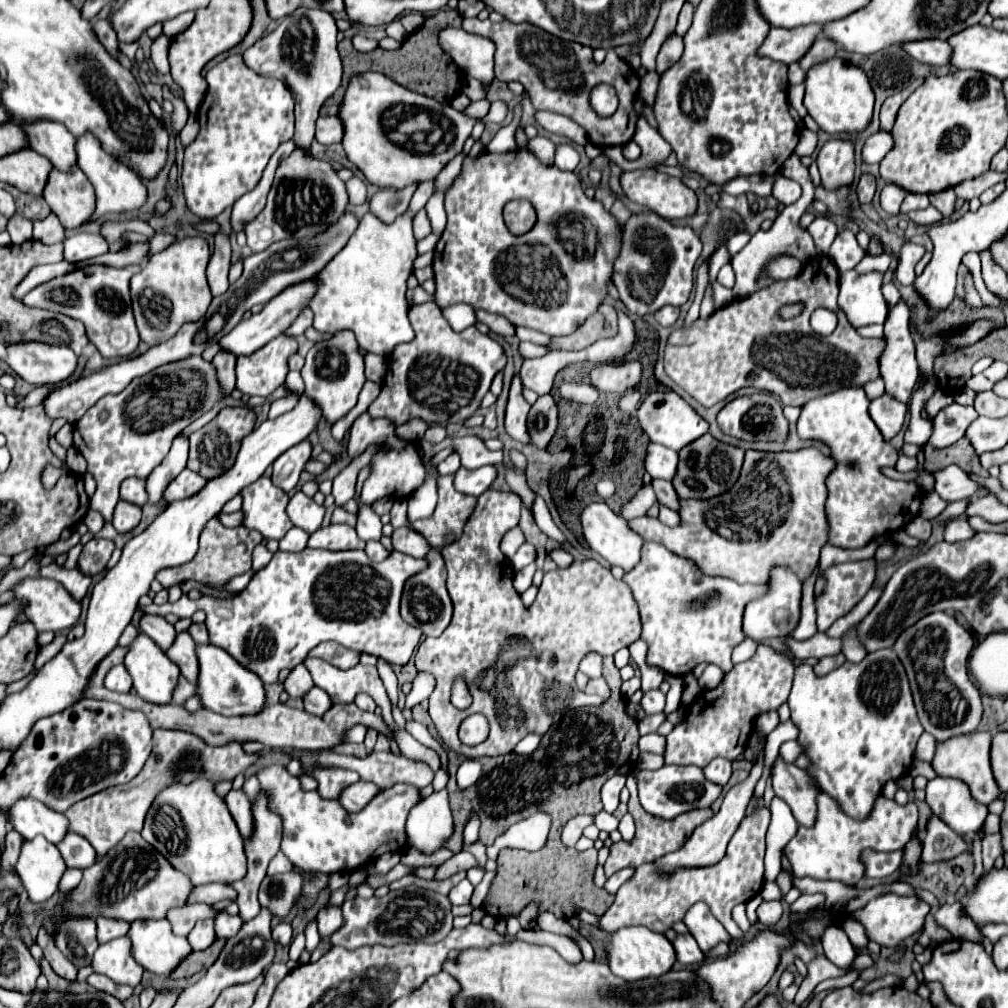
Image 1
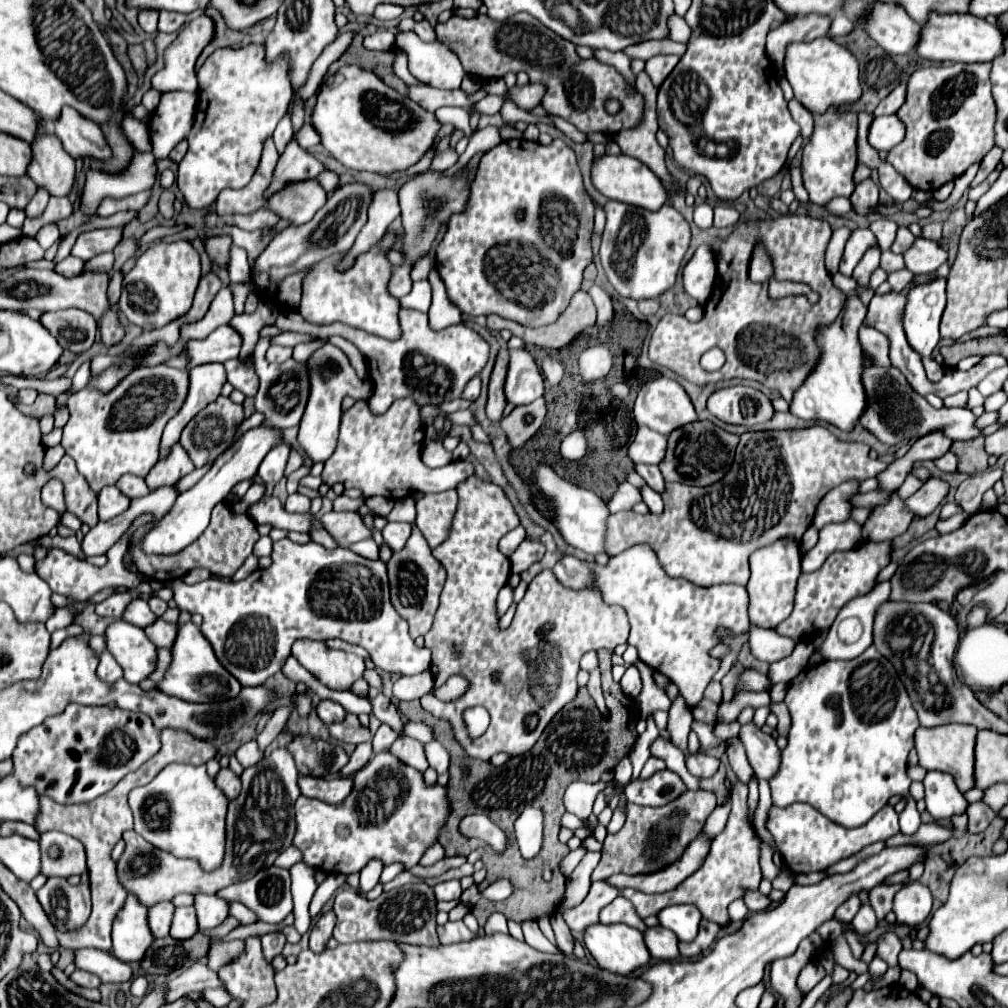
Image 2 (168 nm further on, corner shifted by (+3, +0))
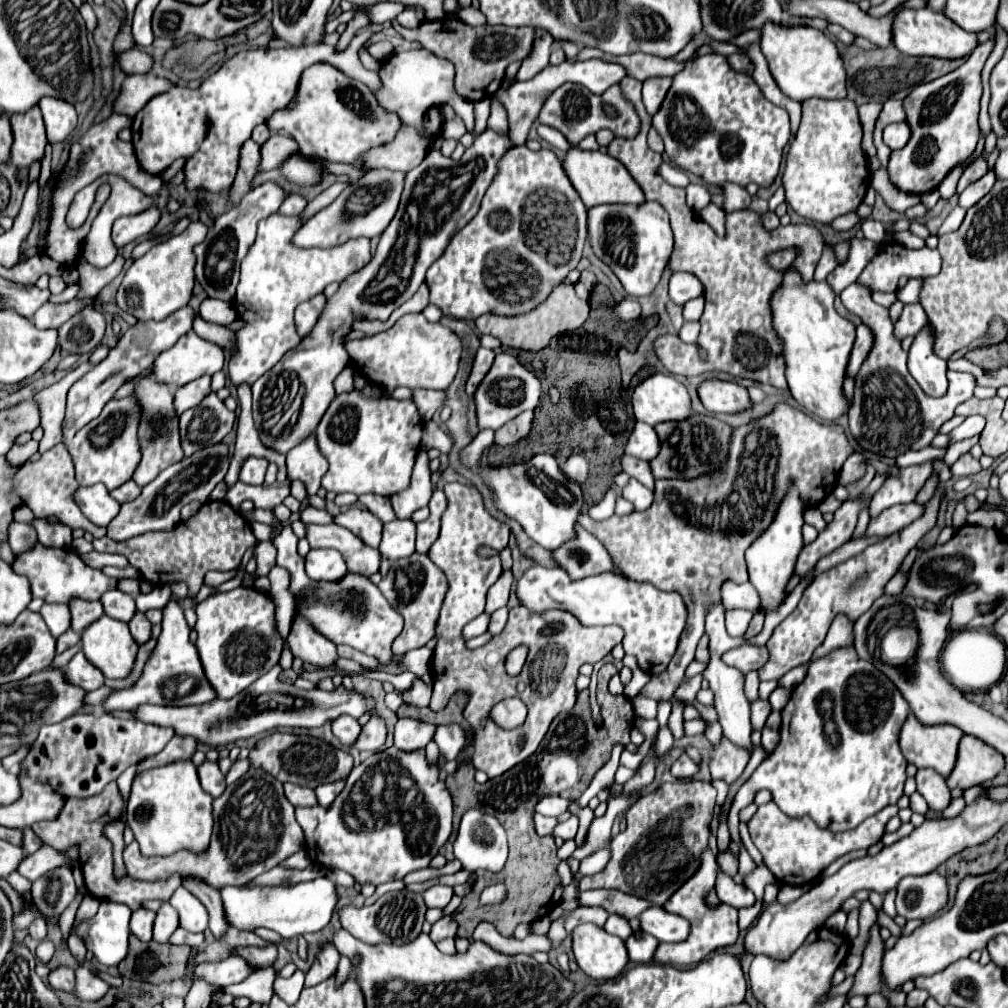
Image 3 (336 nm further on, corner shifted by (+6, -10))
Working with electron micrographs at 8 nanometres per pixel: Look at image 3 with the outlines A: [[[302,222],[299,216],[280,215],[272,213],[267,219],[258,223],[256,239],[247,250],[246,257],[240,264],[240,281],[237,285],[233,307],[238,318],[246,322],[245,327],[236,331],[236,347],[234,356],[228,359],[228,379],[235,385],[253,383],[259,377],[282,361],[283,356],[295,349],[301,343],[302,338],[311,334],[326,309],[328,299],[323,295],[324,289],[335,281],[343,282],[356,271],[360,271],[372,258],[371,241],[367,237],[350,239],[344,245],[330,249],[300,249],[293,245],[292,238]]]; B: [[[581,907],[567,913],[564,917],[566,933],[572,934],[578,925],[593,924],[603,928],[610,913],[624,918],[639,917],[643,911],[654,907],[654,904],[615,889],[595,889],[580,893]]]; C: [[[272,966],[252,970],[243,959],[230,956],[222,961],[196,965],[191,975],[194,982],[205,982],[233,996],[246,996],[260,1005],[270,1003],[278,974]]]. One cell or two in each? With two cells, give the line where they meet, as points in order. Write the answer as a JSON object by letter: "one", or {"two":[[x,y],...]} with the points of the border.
{"A":{"two":[[322,293],[319,292],[305,300],[293,312],[295,330],[301,338]]},"B":{"two":[[581,906],[600,905],[609,913]]},"C":{"two":[[252,970],[243,980],[230,984],[223,989]]}}

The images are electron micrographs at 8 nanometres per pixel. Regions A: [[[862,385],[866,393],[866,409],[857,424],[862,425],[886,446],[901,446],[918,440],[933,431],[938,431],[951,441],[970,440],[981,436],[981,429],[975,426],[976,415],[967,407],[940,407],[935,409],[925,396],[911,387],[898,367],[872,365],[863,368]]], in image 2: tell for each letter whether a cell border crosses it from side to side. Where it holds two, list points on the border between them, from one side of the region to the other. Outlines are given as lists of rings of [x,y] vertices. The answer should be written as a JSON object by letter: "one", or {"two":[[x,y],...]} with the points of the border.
{"A":"one"}

